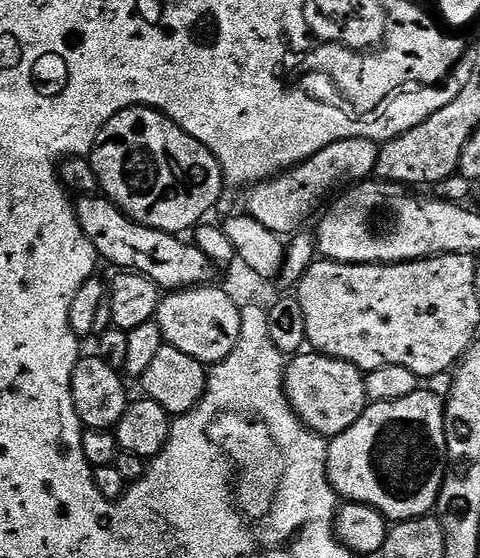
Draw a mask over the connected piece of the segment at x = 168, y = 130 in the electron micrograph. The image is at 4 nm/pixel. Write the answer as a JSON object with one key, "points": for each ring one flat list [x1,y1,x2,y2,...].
{"points":[[130,106,112,116,112,120,104,124,100,136,96,136,96,144,88,157,101,193,115,202,132,221,162,230,165,234,182,236,185,230,193,231,222,198,224,179,216,156,212,156,200,140,188,136,188,132,181,130,168,115,148,106]]}

